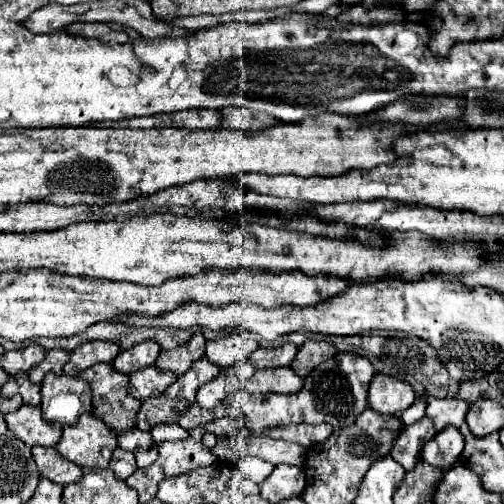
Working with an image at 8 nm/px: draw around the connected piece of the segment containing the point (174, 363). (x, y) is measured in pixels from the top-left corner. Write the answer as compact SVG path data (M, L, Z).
M196 331L192 339L186 341L184 345L178 345L176 349L170 349L170 351L160 351L156 359L156 367L160 367L162 371L172 371L176 375L182 375L190 369L190 365L196 359L204 357L204 345L206 345L204 335Z

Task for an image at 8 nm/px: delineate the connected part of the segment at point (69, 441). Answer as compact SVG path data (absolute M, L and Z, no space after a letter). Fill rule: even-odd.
M82 413L76 425L66 425L58 453L78 467L108 467L118 435L92 413Z

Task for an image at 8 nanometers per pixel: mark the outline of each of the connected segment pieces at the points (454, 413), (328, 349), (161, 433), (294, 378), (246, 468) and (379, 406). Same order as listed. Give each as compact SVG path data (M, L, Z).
M428 397L428 407L426 407L426 417L432 419L436 431L446 429L448 425L460 427L466 419L466 413L470 409L468 401L462 399L438 399L438 397Z
M304 341L300 347L298 347L298 353L294 357L294 361L290 363L290 367L298 373L298 375L304 375L308 371L312 371L314 367L318 367L322 361L330 359L336 355L336 347L328 341Z
M160 423L160 425L154 425L152 431L150 431L152 439L156 443L162 443L162 441L176 441L176 439L186 439L188 437L188 431L182 429L178 423Z
M290 367L256 371L248 383L258 393L298 393L302 389L302 377Z
M252 456L243 457L233 465L236 465L236 467L240 469L238 473L242 473L246 481L250 481L250 483L254 483L257 486L259 486L262 481L272 473L272 469L274 469L270 463L262 461L259 457Z
M374 375L368 389L370 409L384 415L400 415L414 403L414 399L416 393L408 383L388 375Z

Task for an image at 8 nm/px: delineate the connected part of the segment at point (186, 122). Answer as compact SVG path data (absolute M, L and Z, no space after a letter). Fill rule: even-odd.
M188 109L170 115L150 115L132 117L122 121L100 121L90 123L94 127L130 127L130 129L150 129L150 127L178 127L178 129L216 129L220 127L220 115L212 109Z

